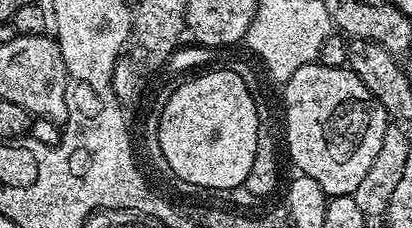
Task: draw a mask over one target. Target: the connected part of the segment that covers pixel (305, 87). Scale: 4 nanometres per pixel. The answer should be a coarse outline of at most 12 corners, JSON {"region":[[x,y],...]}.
{"region":[[353,69],[284,84],[286,146],[327,196],[353,194],[388,125]]}

